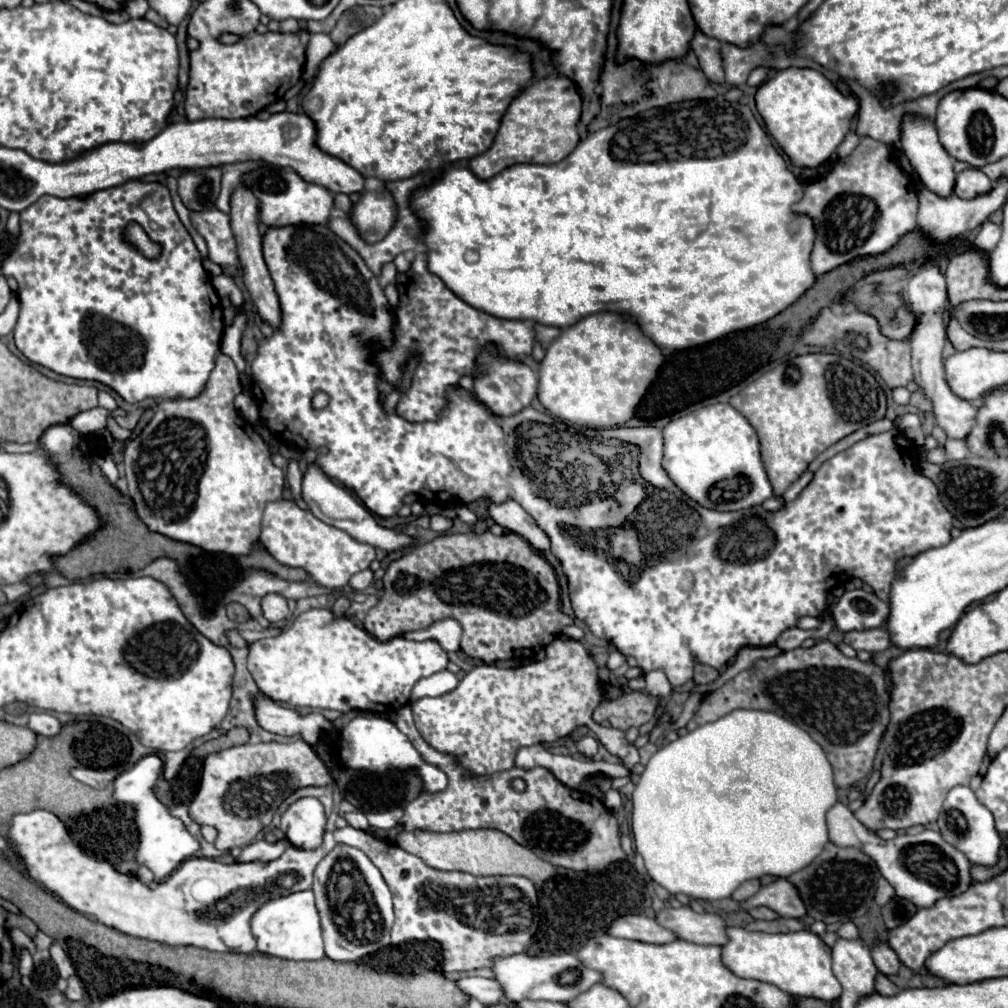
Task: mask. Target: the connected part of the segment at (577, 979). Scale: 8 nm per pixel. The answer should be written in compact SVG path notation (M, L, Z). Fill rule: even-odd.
M562 952L562 954L550 954L550 956L530 956L530 954L512 954L512 956L496 956L492 958L492 966L490 966L492 974L494 974L494 980L502 986L504 990L504 996L512 1002L520 1002L522 998L528 998L528 1000L550 1000L550 1002L568 1002L572 998L576 998L578 994L586 992L592 984L598 984L600 982L600 974L596 970L590 970L590 968L584 968L580 964L580 960L574 956L574 954L568 954L568 952Z

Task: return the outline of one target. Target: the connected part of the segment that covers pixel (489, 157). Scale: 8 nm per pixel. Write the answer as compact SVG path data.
M542 78L530 84L514 102L502 118L500 130L484 154L468 162L470 170L480 178L490 178L496 172L522 162L532 164L554 164L564 160L576 148L580 140L578 122L582 114L582 98L576 92L576 84L566 78Z

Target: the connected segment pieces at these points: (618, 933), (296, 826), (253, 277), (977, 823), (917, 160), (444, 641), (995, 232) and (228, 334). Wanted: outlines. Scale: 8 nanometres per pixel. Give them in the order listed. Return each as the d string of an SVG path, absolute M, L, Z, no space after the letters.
M624 914L612 920L606 926L606 932L616 938L628 938L628 940L640 940L650 944L668 944L676 940L676 936L662 928L654 918L646 914Z
M302 798L282 814L280 830L292 846L312 850L322 844L324 826L326 814L322 804L316 798Z
M236 188L234 196L232 196L230 218L232 218L232 232L238 242L238 258L240 258L240 266L242 266L244 286L250 292L250 298L260 314L260 318L270 322L272 328L276 328L280 324L280 304L278 304L278 296L276 296L272 278L270 278L268 268L262 258L262 238L258 232L258 202L256 202L256 196L248 188Z
M958 786L948 792L936 824L938 824L944 840L948 840L948 844L952 844L954 848L960 848L960 852L964 852L964 856L970 860L970 864L980 864L980 866L988 866L988 868L998 864L1002 838L994 826L994 816L988 808L984 808L976 800L974 792L968 786Z
M904 116L904 122L902 122L902 146L904 146L904 152L906 152L912 168L916 170L920 182L928 190L932 190L934 194L938 194L942 198L948 198L948 196L954 194L954 178L956 178L956 172L952 168L954 160L948 156L948 152L938 142L934 122L924 120L920 116Z
M444 618L444 620L438 620L436 624L428 626L424 630L406 632L404 636L408 640L436 640L446 652L458 652L460 650L462 628L460 628L460 624L456 620Z
M984 222L974 238L974 248L982 254L990 254L998 240L1000 240L1000 234L1002 234L1002 228L998 224L992 224L992 222Z
M242 310L236 316L234 326L224 330L224 336L222 336L222 352L224 354L228 354L232 358L242 358L242 354L240 354L240 338L244 334L244 328L246 328L246 312Z

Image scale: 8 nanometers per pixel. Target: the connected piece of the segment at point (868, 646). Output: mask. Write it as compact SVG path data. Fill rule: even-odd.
M882 628L848 632L848 634L844 634L844 642L848 646L852 646L854 650L866 650L866 652L880 652L880 650L886 650L890 646L888 632Z

